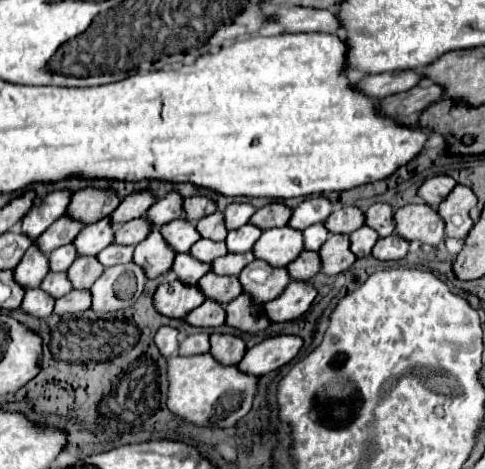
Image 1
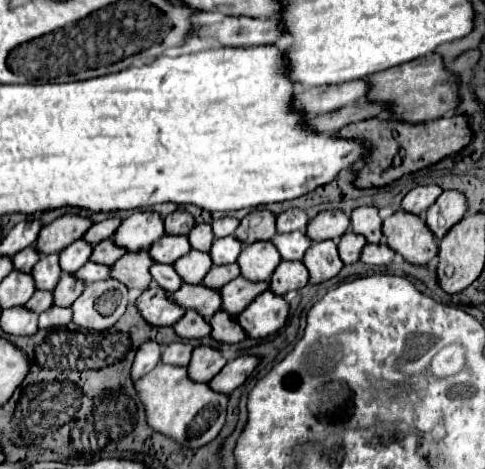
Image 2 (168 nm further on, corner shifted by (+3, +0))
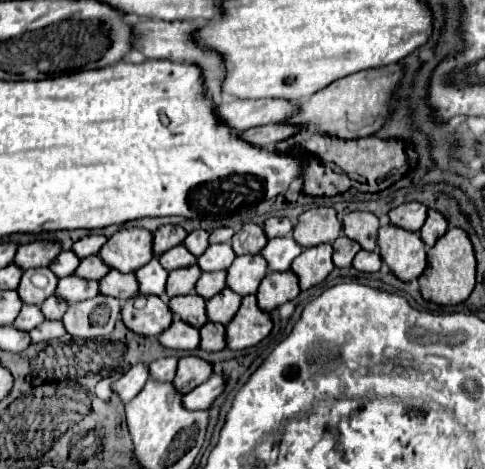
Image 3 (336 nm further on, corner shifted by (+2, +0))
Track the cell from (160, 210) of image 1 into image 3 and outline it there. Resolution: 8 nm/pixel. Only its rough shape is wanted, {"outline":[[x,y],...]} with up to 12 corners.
{"outline":[[138,226],[114,232],[100,258],[120,272],[152,256],[152,232]]}

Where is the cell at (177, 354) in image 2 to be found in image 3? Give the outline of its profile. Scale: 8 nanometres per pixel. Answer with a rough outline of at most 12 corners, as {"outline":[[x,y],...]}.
{"outline":[[166,356],[154,360],[150,378],[172,380],[178,358]]}

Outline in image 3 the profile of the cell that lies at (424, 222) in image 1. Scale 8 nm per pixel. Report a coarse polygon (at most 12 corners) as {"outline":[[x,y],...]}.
{"outline":[[378,230],[382,260],[400,280],[418,278],[428,254],[416,232]]}

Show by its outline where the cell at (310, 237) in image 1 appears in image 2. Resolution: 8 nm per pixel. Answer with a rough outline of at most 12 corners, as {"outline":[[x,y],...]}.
{"outline":[[305,232],[273,238],[281,260],[301,260],[311,240]]}

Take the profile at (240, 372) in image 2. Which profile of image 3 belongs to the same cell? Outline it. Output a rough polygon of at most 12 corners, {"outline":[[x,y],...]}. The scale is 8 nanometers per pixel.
{"outline":[[212,374],[184,396],[184,406],[204,410],[224,392],[226,376]]}

